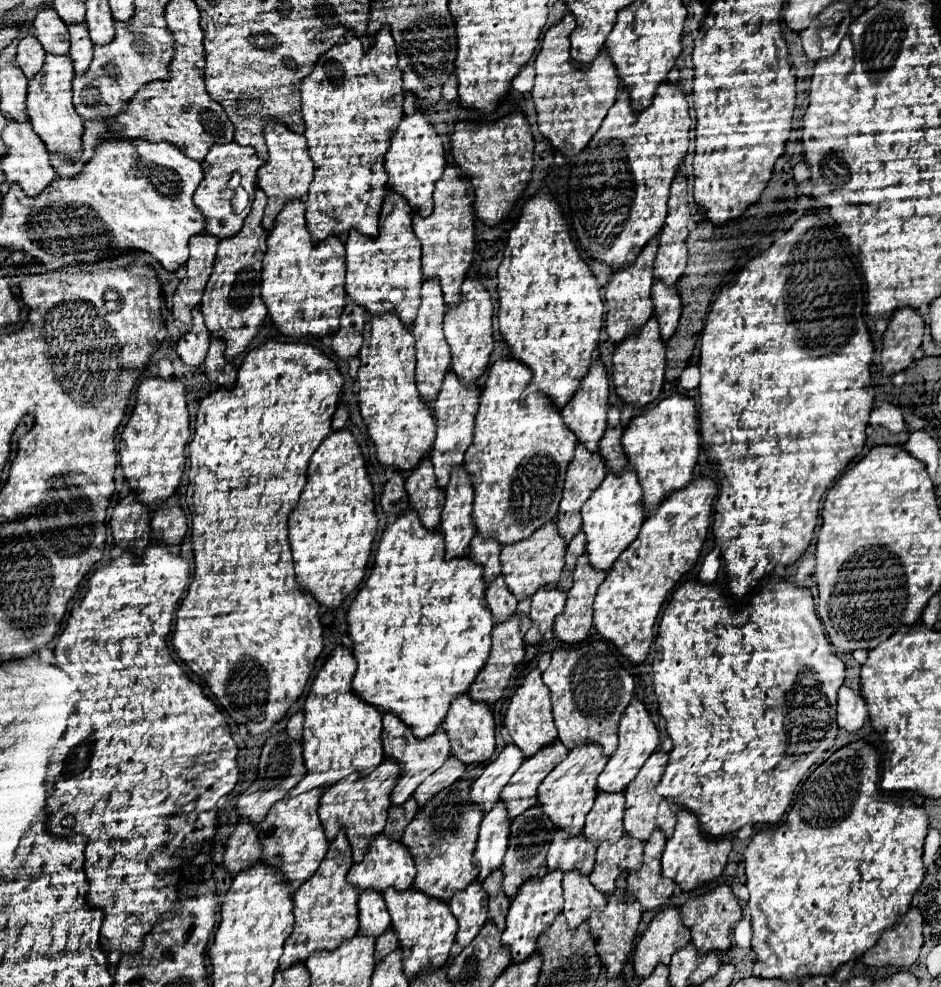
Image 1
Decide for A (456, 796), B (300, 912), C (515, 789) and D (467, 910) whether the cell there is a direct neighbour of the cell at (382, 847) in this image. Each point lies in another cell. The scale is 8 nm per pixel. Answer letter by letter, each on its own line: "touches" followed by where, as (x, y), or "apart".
A: touches (412, 858)
B: touches (349, 882)
C: apart
D: apart

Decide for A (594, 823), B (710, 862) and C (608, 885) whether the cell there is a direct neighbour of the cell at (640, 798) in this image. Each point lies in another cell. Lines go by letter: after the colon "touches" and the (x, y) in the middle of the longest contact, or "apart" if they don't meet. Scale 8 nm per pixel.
A: touches (623, 812)
B: touches (674, 825)
C: touches (635, 836)

